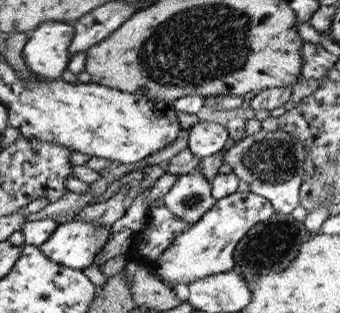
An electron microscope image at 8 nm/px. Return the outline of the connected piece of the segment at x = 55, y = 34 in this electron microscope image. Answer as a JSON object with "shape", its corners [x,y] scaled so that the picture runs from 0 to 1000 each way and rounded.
{"shape":[[[215,70],[121,73],[85,105],[85,125],[68,160],[76,211],[118,243],[153,259],[176,252],[197,224],[203,147],[221,112]]]}

